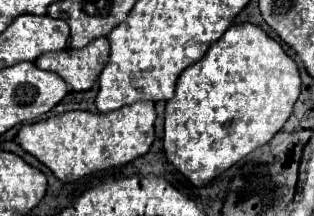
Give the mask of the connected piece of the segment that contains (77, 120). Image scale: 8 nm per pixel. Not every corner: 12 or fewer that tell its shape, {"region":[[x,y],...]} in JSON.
{"region":[[154,103],[22,125],[20,147],[60,181],[130,163]]}

